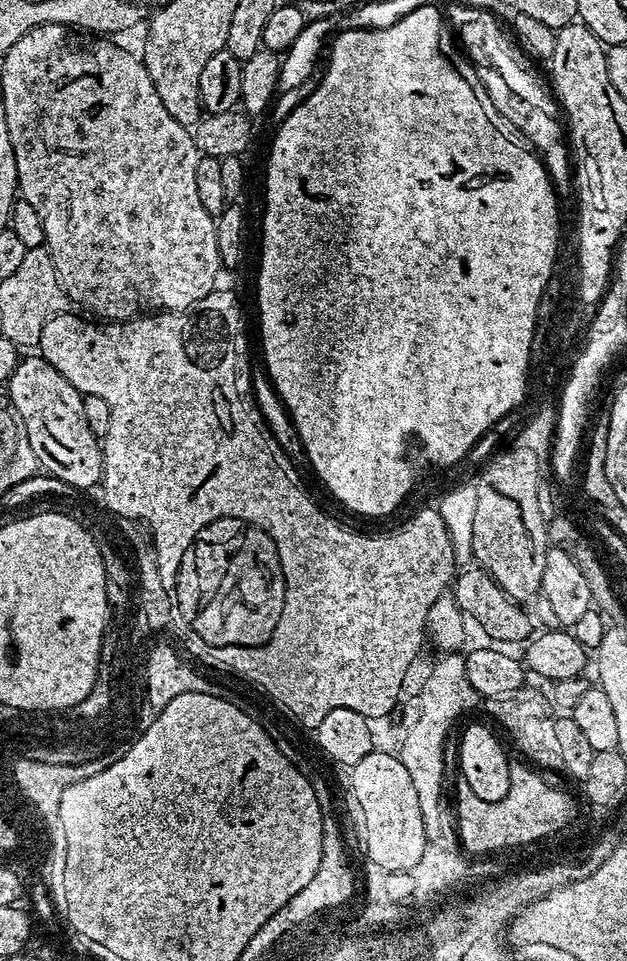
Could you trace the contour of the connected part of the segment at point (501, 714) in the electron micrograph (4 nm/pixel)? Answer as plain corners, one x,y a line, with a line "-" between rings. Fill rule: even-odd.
525,686
518,690
510,690
510,694
494,694
483,697
482,708
485,708
502,727
508,731
510,739
525,761
531,762
537,769
563,769
561,746
554,731
554,705
547,695
544,696
536,688

